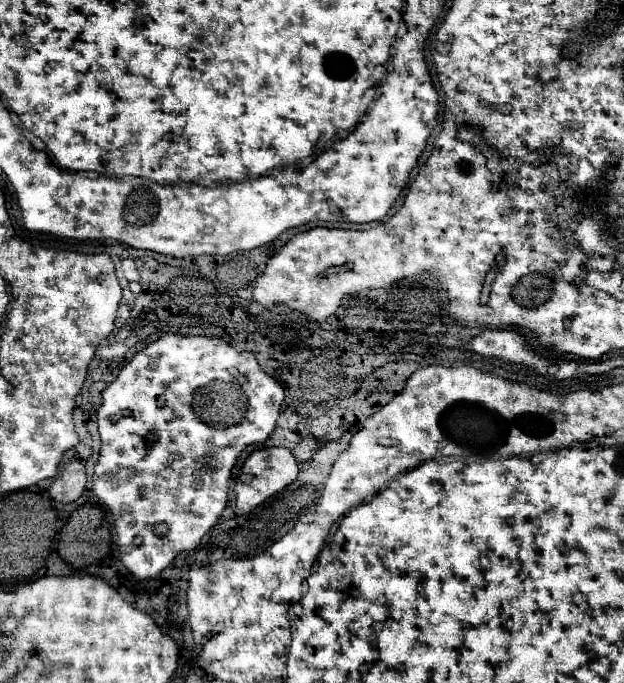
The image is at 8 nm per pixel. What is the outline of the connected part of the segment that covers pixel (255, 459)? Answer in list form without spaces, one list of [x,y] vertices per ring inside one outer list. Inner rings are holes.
[[[270,447],[270,449],[258,449],[254,451],[242,465],[242,475],[248,477],[248,481],[238,481],[234,491],[236,491],[236,515],[246,515],[250,513],[254,507],[258,507],[262,501],[266,501],[268,497],[276,495],[278,491],[282,491],[286,485],[294,483],[294,477],[298,473],[296,467],[296,459],[288,449],[280,449],[280,447]]]

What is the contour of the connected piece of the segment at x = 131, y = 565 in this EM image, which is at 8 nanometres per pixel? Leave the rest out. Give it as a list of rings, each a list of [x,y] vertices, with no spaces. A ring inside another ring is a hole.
[[[164,333],[158,341],[146,345],[140,353],[134,355],[134,359],[118,373],[118,381],[110,383],[102,391],[102,404],[96,411],[98,429],[100,429],[100,439],[102,439],[102,449],[94,467],[94,477],[92,477],[92,493],[102,501],[102,505],[110,511],[114,517],[114,529],[116,529],[116,539],[118,545],[130,545],[132,551],[120,555],[120,561],[124,567],[138,579],[152,579],[158,577],[178,553],[194,549],[202,537],[216,525],[218,517],[222,515],[226,501],[228,501],[228,483],[230,483],[230,471],[236,465],[240,453],[248,445],[262,445],[270,433],[276,427],[276,419],[280,415],[280,405],[284,401],[284,391],[282,387],[262,371],[258,365],[256,357],[252,351],[240,351],[226,343],[220,337],[196,337],[196,335],[174,335],[174,333]]]

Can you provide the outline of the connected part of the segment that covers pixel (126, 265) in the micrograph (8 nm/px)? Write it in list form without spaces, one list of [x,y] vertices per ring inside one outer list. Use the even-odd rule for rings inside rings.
[[[122,259],[122,273],[128,281],[140,281],[140,275],[138,275],[138,269],[134,265],[132,259]]]

